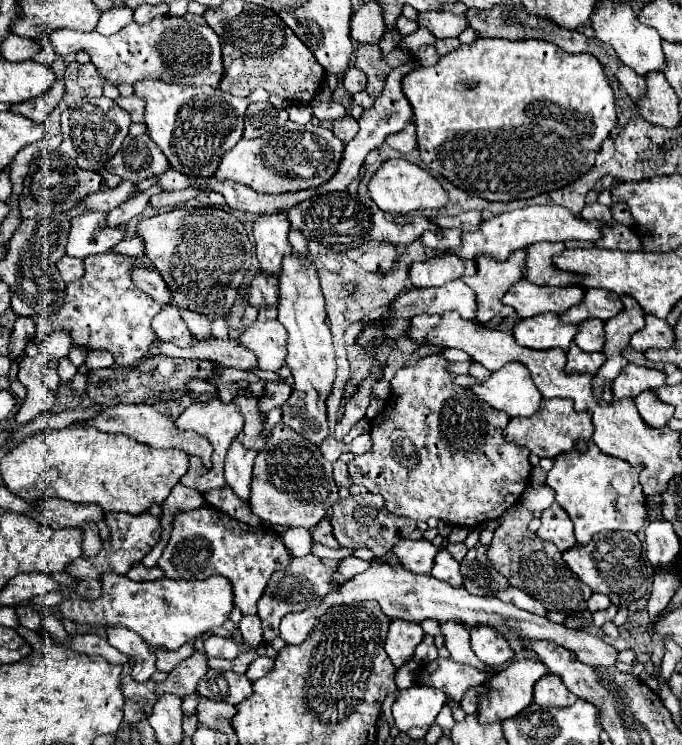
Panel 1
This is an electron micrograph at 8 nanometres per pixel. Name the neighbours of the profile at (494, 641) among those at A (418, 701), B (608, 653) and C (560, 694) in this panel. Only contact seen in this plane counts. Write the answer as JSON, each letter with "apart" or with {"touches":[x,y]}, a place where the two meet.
{"A":"apart","B":{"touches":[498,633]},"C":"apart"}

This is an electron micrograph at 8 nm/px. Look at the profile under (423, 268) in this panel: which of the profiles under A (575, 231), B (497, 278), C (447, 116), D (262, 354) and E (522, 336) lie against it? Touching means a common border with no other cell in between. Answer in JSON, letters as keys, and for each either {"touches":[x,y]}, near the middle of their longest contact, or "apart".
{"A":{"touches":[460,257]},"B":{"touches":[470,274]},"C":"apart","D":"apart","E":"apart"}

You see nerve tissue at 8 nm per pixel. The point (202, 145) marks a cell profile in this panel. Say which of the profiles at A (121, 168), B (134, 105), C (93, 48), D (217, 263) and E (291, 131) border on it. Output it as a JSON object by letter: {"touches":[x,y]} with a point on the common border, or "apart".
{"A":{"touches":[159,148]},"B":{"touches":[143,107]},"C":{"touches":[175,83]},"D":"apart","E":{"touches":[224,154]}}

